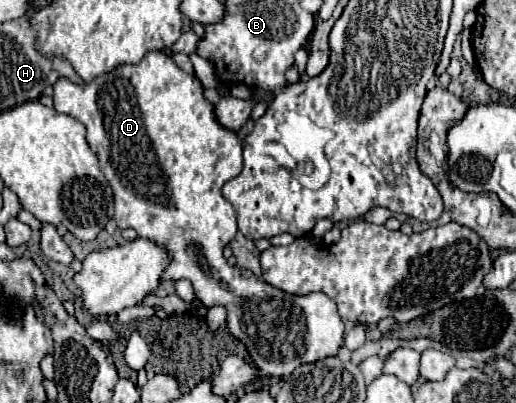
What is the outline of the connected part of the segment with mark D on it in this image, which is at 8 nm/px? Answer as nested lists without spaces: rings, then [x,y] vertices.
[[[147,52],[141,60],[141,64],[137,66],[129,66],[129,64],[123,64],[123,66],[117,66],[115,70],[111,72],[105,72],[97,78],[93,78],[91,82],[85,82],[85,84],[75,84],[71,82],[69,78],[61,76],[55,84],[53,84],[53,102],[55,102],[55,110],[57,112],[65,112],[65,114],[71,114],[73,118],[77,118],[79,122],[85,124],[87,128],[87,142],[91,146],[91,150],[97,154],[99,158],[99,164],[101,164],[101,170],[107,178],[107,182],[111,184],[113,188],[113,198],[115,198],[115,222],[117,226],[123,230],[123,228],[133,228],[141,238],[149,238],[149,240],[155,240],[157,244],[169,248],[173,252],[173,262],[169,264],[163,280],[181,280],[181,278],[187,278],[193,288],[195,288],[195,294],[197,298],[209,308],[209,306],[215,306],[215,304],[223,304],[227,306],[227,328],[229,332],[239,338],[253,362],[257,364],[257,368],[261,370],[263,376],[271,376],[271,378],[285,378],[289,376],[297,366],[301,364],[313,364],[313,362],[319,362],[323,358],[329,358],[329,356],[337,356],[339,348],[343,346],[343,320],[341,316],[337,314],[337,304],[325,296],[323,292],[317,292],[317,294],[305,294],[305,296],[295,296],[295,294],[287,294],[279,288],[273,288],[269,284],[265,284],[263,280],[259,280],[257,276],[253,276],[249,270],[237,270],[233,266],[229,266],[223,258],[223,248],[227,246],[227,240],[233,240],[235,234],[237,234],[237,212],[235,208],[231,206],[229,200],[223,198],[221,194],[221,188],[227,180],[235,178],[241,168],[243,168],[243,156],[241,156],[241,140],[237,136],[237,132],[233,130],[227,130],[219,124],[217,116],[215,116],[215,104],[209,102],[205,96],[203,96],[203,84],[199,82],[199,78],[195,74],[187,74],[183,72],[173,60],[171,56],[163,54],[163,52]]]

